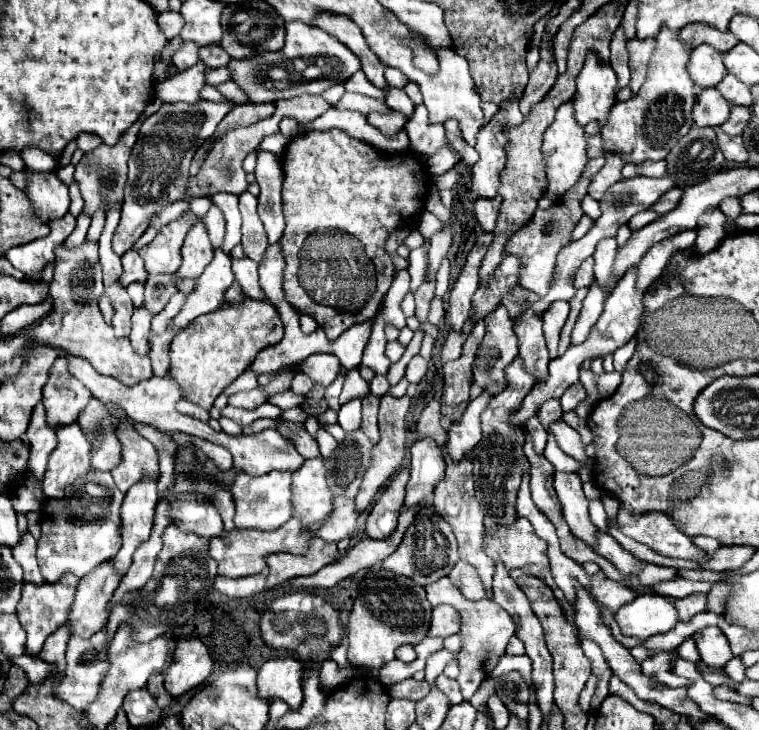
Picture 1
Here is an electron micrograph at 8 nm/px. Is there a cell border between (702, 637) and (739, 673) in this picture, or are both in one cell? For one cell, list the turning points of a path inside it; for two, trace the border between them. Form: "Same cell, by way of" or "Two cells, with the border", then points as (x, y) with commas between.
Two cells, with the border (721, 670), (729, 663), (729, 660), (731, 660), (731, 658), (734, 658), (734, 656)

